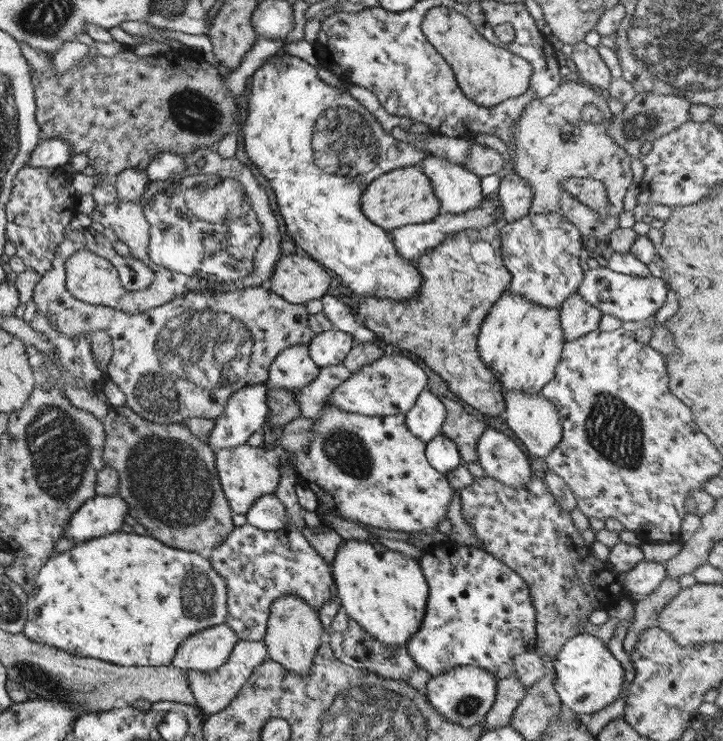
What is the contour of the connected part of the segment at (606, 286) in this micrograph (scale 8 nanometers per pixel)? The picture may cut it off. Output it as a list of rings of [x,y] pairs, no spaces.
[[[592,265],[577,286],[577,294],[584,302],[597,308],[599,313],[611,315],[620,321],[637,324],[651,317],[663,304],[668,287],[663,278],[633,277]]]

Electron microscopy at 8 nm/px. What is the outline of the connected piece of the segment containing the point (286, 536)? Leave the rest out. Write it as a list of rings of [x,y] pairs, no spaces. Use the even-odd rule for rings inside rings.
[[[245,523],[233,527],[225,539],[211,549],[207,559],[213,570],[225,580],[227,616],[224,623],[231,627],[238,640],[263,640],[269,605],[285,593],[297,595],[313,610],[319,610],[333,593],[329,564],[296,530],[262,531]]]

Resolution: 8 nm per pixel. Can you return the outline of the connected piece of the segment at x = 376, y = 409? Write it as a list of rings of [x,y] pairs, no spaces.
[[[391,353],[373,360],[358,372],[351,373],[343,383],[333,388],[327,401],[347,411],[367,416],[405,414],[428,383],[421,368],[405,353]]]

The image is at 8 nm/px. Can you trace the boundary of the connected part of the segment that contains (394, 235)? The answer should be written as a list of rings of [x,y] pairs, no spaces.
[[[488,197],[481,202],[479,208],[473,208],[461,214],[441,213],[433,220],[421,224],[406,224],[388,231],[391,238],[394,250],[399,254],[403,261],[414,262],[419,256],[422,256],[429,249],[434,248],[440,244],[447,236],[452,236],[457,232],[463,232],[466,228],[473,228],[476,230],[486,229],[487,225],[493,224],[495,221],[495,210],[499,208],[493,206]]]

